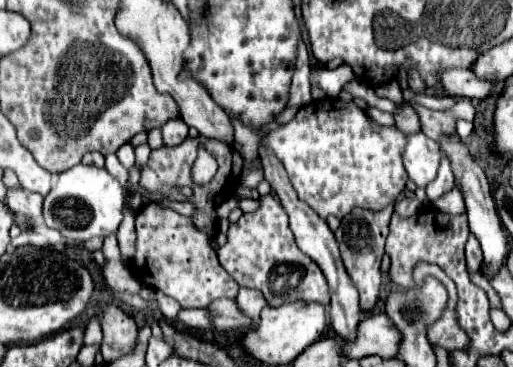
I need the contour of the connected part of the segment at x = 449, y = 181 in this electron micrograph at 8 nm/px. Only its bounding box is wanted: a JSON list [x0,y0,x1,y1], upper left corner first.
[426,154,454,200]

